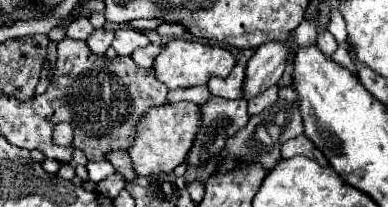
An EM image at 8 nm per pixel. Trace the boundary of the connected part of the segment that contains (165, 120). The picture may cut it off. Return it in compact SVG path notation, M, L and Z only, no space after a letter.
M178 102L178 104L164 104L144 114L138 134L134 140L134 148L128 150L138 176L172 172L176 166L186 164L188 152L200 132L202 126L202 112L200 106L194 102Z

